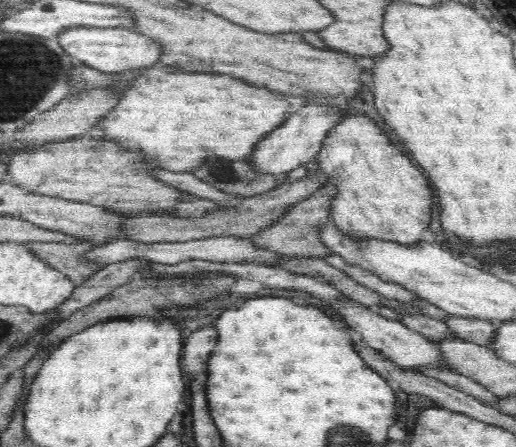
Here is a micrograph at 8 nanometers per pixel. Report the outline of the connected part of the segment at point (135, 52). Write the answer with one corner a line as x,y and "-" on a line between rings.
71,27
57,35
56,39
77,61
108,74
151,68
163,55
161,43
127,28

